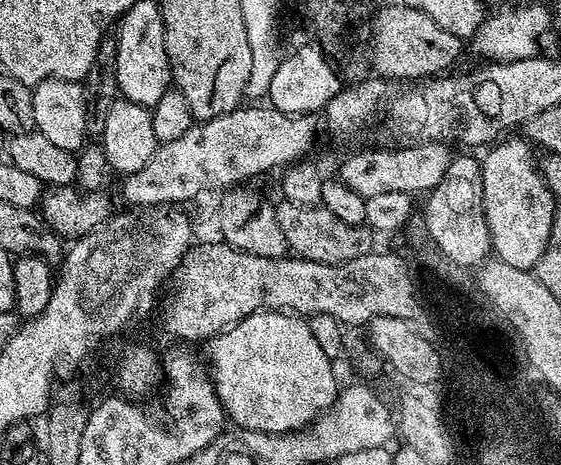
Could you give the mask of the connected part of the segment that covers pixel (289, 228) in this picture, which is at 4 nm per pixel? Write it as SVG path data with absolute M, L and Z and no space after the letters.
M281 200L276 203L275 209L279 228L287 240L290 251L298 258L338 263L355 260L374 249L374 235L364 225L343 224L343 220L339 220L339 216L335 216L320 204L300 206Z

